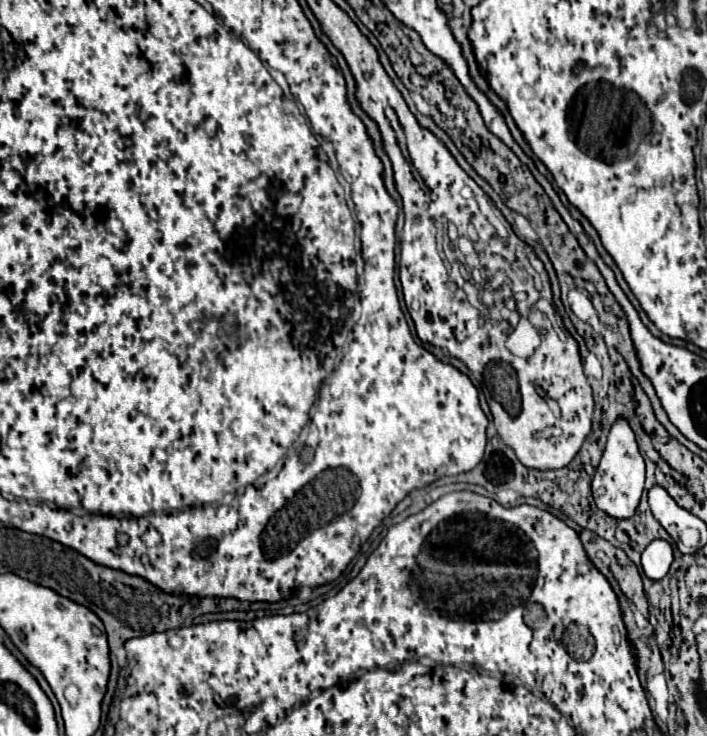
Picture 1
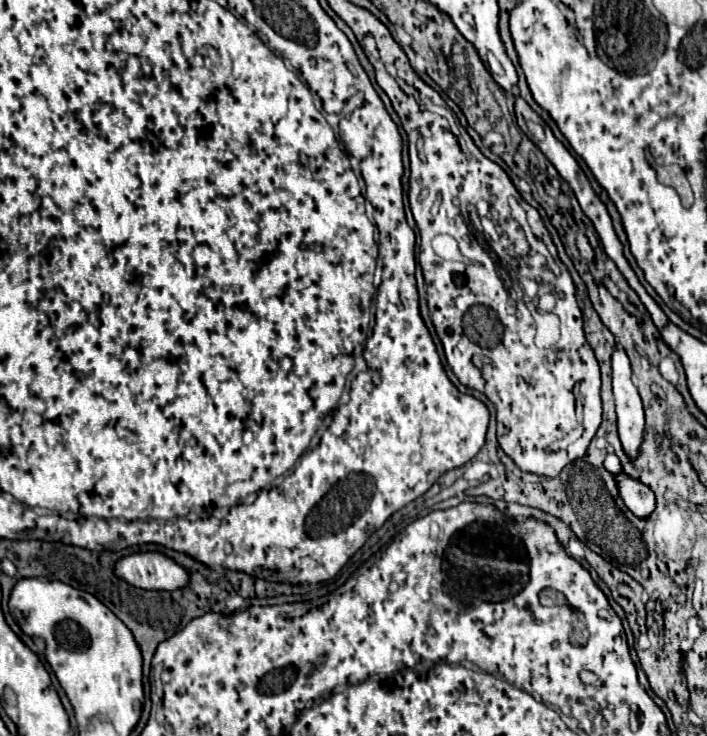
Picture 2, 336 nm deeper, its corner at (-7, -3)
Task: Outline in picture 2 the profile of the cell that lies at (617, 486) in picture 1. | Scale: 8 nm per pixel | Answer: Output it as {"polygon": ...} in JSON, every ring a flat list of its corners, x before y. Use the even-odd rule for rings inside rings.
{"polygon":[[618,348,612,354,612,386,618,414,618,434,626,454,634,460,644,436,644,408,640,394,632,382,630,360,626,352]]}

